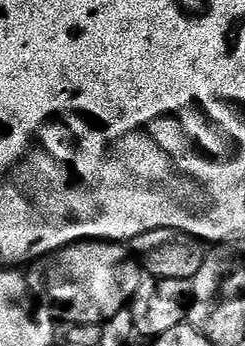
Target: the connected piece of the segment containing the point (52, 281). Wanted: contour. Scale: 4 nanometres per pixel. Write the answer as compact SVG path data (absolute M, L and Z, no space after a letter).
M117 242L70 244L68 248L61 248L50 256L32 261L27 272L29 288L34 297L42 305L45 303L44 307L58 321L66 320L69 326L102 325L115 318L115 314L128 309L129 301L133 299L135 290L139 290L143 279L142 269L130 249Z

